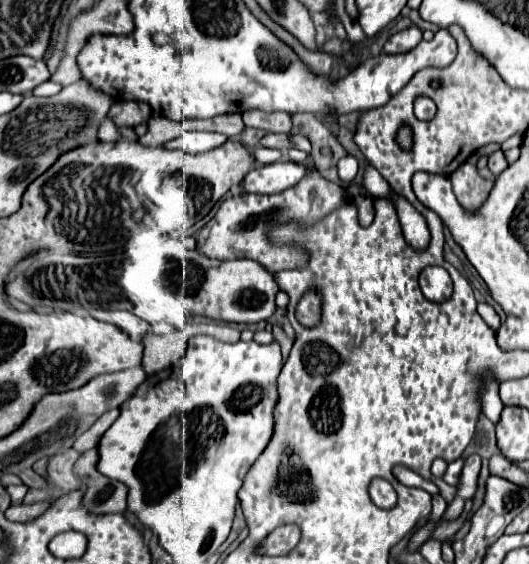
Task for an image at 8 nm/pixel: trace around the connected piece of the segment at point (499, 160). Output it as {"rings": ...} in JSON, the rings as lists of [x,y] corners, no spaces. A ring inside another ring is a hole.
{"rings":[[[499,150],[499,152],[493,152],[491,156],[489,156],[489,170],[495,174],[495,176],[499,176],[505,168],[507,168],[509,164],[507,164],[507,160],[505,160],[505,154],[503,154],[503,150]]]}

